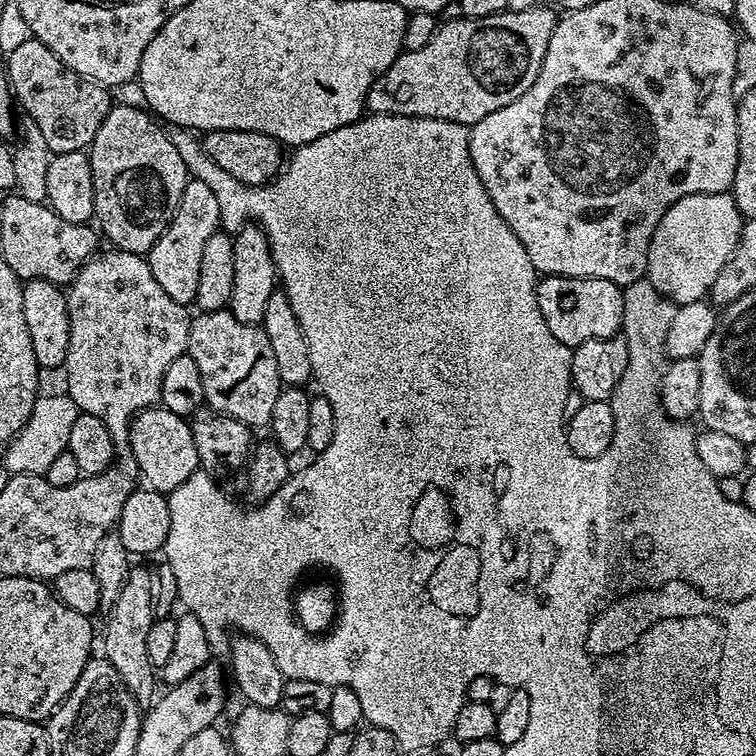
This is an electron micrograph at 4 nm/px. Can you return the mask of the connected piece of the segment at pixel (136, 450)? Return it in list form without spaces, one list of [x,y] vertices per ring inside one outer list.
[[[163,406],[143,408],[131,417],[128,428],[128,444],[131,455],[136,457],[136,466],[143,483],[156,492],[173,492],[190,474],[200,468],[198,449],[194,446],[192,425],[187,419]]]

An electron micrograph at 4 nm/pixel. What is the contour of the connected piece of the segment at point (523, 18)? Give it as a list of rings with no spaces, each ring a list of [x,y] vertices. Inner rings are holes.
[[[530,8],[521,12],[505,10],[489,16],[461,16],[437,27],[434,38],[422,50],[404,50],[368,88],[366,108],[381,116],[442,118],[459,124],[474,125],[486,114],[514,102],[534,84],[544,61],[550,34],[556,28],[557,13],[551,8]]]

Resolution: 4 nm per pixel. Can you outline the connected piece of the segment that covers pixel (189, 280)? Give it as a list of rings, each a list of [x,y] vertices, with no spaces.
[[[189,179],[186,190],[182,190],[182,198],[178,202],[172,221],[166,230],[154,242],[154,246],[146,253],[150,270],[154,274],[158,286],[174,298],[174,302],[188,306],[195,301],[198,294],[198,269],[202,263],[202,249],[210,234],[221,231],[218,198],[214,198],[214,190],[206,186],[206,182]]]

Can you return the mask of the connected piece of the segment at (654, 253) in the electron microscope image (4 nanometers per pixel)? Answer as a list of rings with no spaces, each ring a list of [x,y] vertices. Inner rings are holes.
[[[696,192],[671,204],[654,230],[648,251],[646,278],[662,295],[679,306],[703,300],[714,286],[714,278],[726,266],[738,246],[742,217],[736,200],[728,192]]]

